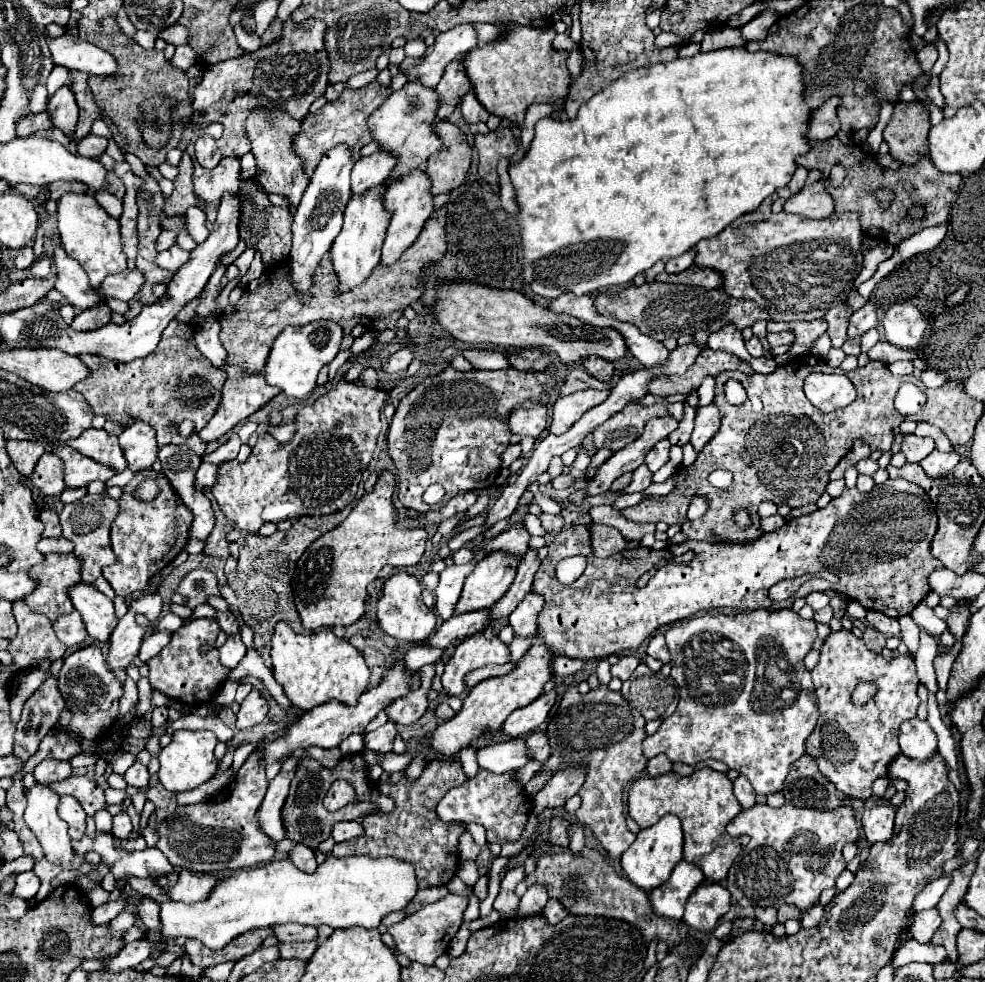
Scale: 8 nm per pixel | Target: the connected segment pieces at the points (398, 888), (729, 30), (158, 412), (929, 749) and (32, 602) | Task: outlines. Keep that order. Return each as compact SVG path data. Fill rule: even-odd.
M331 857L321 863L313 875L299 871L289 859L232 872L231 877L217 881L205 901L191 905L177 901L161 903L161 941L171 943L179 937L199 939L209 949L219 951L229 945L229 941L251 929L283 923L313 927L329 925L333 929L375 929L383 915L401 911L417 893L413 865L395 857Z
M723 27L719 31L705 33L701 41L701 51L713 51L713 49L725 49L725 47L741 47L745 41L739 35L739 29L733 27Z
M173 321L163 331L157 349L149 353L149 357L135 359L131 363L117 363L99 355L79 355L79 359L89 369L89 377L85 381L79 381L73 389L85 395L95 415L103 415L109 421L119 423L123 429L133 425L135 421L149 423L159 433L157 435L159 447L175 443L177 423L185 419L193 421L195 423L193 435L189 437L179 435L179 443L185 443L197 455L203 455L207 443L203 443L197 433L213 417L227 375L215 369L199 353L193 341L193 333L195 329L189 323ZM193 369L197 369L197 373L193 373Z
M917 717L901 725L899 745L901 753L913 761L925 761L937 755L937 735L927 721L919 721Z
M47 553L45 559L35 565L33 569L29 569L29 577L33 577L37 581L37 589L29 595L29 597L23 597L23 601L35 611L35 613L41 613L41 615L47 615L49 621L53 623L59 615L65 615L65 613L71 613L73 611L73 605L67 597L67 587L75 585L81 581L81 563L77 561L77 557L73 557L73 553L67 553L67 555L57 555L57 553Z

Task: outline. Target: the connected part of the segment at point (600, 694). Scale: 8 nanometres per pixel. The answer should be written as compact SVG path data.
M599 685L597 689L591 689L587 695L581 695L577 687L569 687L557 707L557 713L547 725L547 737L549 737L549 747L551 747L551 757L545 761L543 769L537 771L541 773L557 773L561 769L567 769L569 765L581 765L585 769L585 783L579 789L581 797L581 809L577 811L577 821L585 823L601 841L603 849L613 857L619 859L623 851L635 841L635 835L627 831L625 825L625 813L623 813L623 789L639 779L645 773L645 763L647 759L641 753L641 741L645 739L645 719L637 709L631 709L629 703L621 697L621 693L613 693L609 687Z

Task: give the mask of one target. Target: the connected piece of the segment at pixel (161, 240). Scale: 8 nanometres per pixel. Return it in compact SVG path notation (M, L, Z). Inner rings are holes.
M163 229L163 231L161 231L161 235L157 237L157 251L161 253L161 251L169 249L173 243L175 243L175 235L173 235L173 231Z

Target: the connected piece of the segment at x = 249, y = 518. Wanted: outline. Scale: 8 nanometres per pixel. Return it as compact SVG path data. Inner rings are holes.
M345 375L337 381L337 385L321 399L313 401L311 405L305 405L297 417L295 417L295 437L285 443L285 445L277 445L277 441L271 437L271 435L259 435L259 441L257 445L253 447L253 453L249 455L249 459L245 463L239 463L237 459L235 461L225 461L219 465L217 469L217 481L215 481L215 487L213 487L213 497L215 501L219 503L219 509L223 511L223 515L233 521L235 525L239 525L239 529L245 529L245 531L251 531L251 533L257 533L259 527L263 523L281 523L285 519L295 519L295 517L303 517L303 515L331 515L331 513L337 513L341 511L345 505L349 505L357 493L357 485L361 481L361 475L363 471L367 469L369 461L371 461L371 455L373 455L373 449L377 445L377 437L379 437L379 431L381 431L381 421L379 421L379 415L381 415L381 409L385 407L385 403L389 401L389 391L383 391L383 389L373 389L373 387L355 387L355 383L347 381Z

